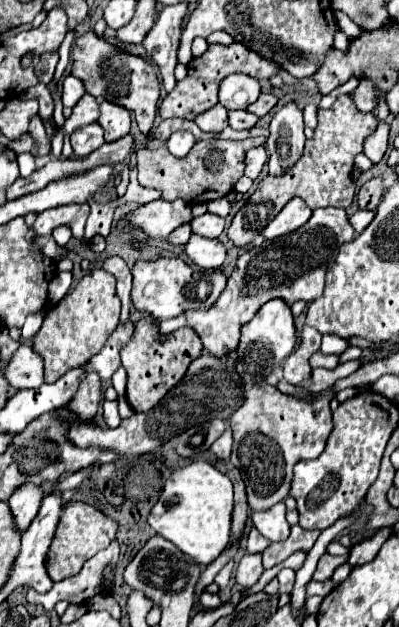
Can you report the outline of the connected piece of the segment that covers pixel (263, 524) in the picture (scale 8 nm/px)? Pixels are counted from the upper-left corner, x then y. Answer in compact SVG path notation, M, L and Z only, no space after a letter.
M276 503L272 509L264 511L264 513L252 513L252 523L254 527L270 541L284 541L290 533L290 525L284 517L286 513L286 505L284 503Z

